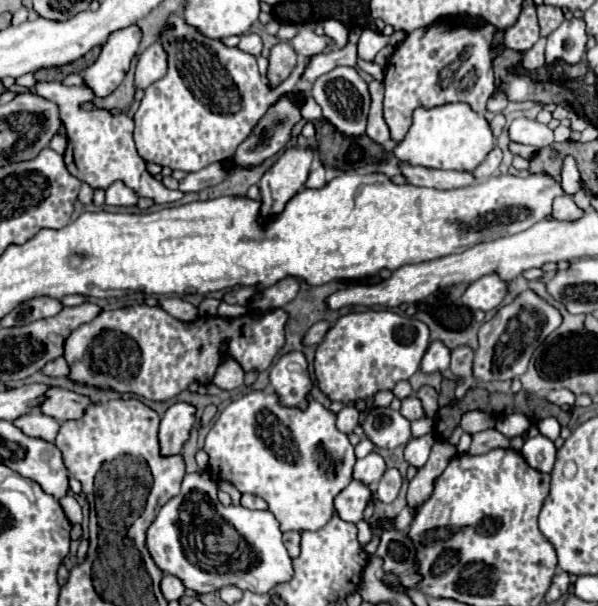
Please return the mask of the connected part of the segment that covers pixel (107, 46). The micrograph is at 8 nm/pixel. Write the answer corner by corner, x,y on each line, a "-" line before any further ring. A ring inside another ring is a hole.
129,26
113,32
103,44
99,58
83,72
83,84
97,96
105,98
123,82
129,64
141,42
141,30

